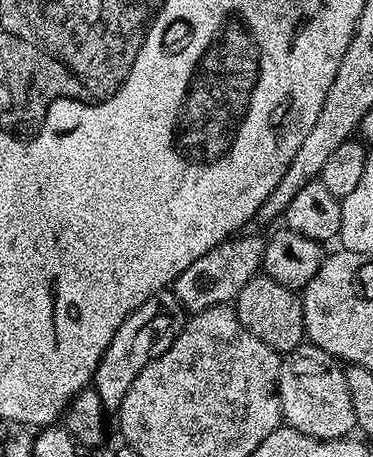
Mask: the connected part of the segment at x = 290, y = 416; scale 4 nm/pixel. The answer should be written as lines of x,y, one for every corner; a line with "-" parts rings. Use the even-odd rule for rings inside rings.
303,343
282,357
278,398
283,422
304,435
321,441
335,441
337,437
355,432
352,399
348,395
343,366
320,347

